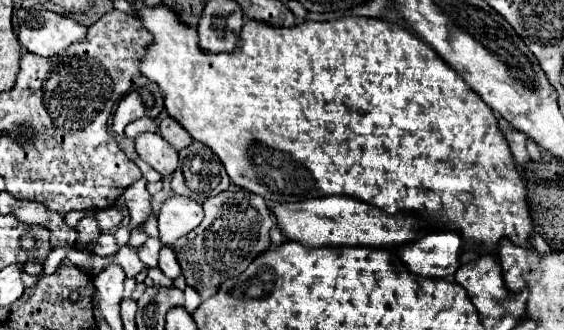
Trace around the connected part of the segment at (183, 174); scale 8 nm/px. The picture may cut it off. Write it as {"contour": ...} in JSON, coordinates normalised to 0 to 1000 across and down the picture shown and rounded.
{"contour":[[[342,427],[332,452],[317,458],[317,506],[307,524],[303,573],[310,591],[339,597],[360,615],[371,597],[402,579],[410,561],[388,476],[371,445]]]}

